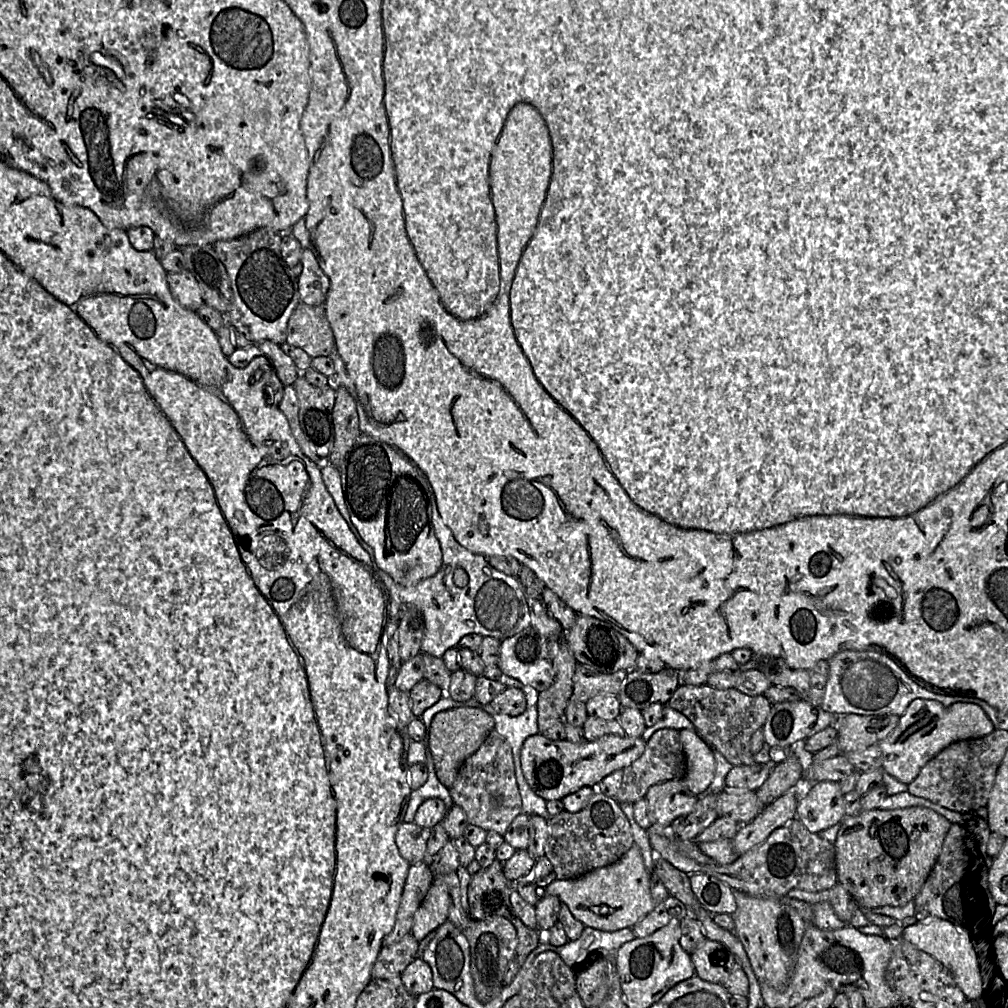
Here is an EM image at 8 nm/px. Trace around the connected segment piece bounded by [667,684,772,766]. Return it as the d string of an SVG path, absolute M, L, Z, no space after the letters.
M681 684L667 705L685 715L695 726L696 733L733 766L756 763L750 751L750 740L752 734L763 727L772 706L763 694L750 696L734 687L716 689L706 684L699 686Z

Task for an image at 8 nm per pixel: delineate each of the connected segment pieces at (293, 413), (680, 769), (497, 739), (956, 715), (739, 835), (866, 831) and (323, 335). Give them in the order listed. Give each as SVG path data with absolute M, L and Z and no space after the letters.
M289 385L289 386L284 387L283 398L278 405L278 408L287 418L292 435L295 438L295 440L297 441L298 445L300 446L302 452L317 465L321 465L321 460L328 460L328 459L322 459L321 457L317 456L314 453L314 451L309 446L309 443L307 442L306 438L303 434L303 431L301 429L300 422L299 422L299 415L298 415L299 401L298 401L297 394L296 394L296 391L295 391L293 385Z
M662 728L647 741L643 754L623 769L622 784L613 797L618 803L631 803L645 797L648 789L669 780L682 780L686 773L686 757L679 738L679 730Z
M495 729L491 731L479 749L464 761L449 793L453 804L464 810L469 824L504 835L513 819L523 813L512 748L507 739Z
M915 699L900 716L897 727L878 742L882 754L882 770L908 785L921 768L950 744L960 740L985 737L995 730L993 722L977 704L955 703L944 706L935 700Z
M787 791L768 804L750 822L740 824L740 828L731 839L735 852L740 856L764 842L777 828L786 825L796 817L799 801L796 796Z
M913 806L908 808L894 809L894 810L881 810L871 809L863 810L854 816L845 816L840 823L840 829L837 833L836 840L834 842L835 847L835 864L837 872L837 883L841 884L846 891L852 896L857 904L862 909L871 910L873 908L883 906L901 907L907 904L909 901L914 900L917 893L920 891L923 883L925 882L928 873L930 872L943 843L945 835L950 827L951 823L943 816L937 814L931 809Z
M300 303L296 306L287 323L286 343L303 349L311 359L331 357L336 351L336 343L323 305Z

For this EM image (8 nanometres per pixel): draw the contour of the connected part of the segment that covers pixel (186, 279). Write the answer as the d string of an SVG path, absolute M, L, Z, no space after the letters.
M189 271L167 273L167 284L172 296L184 308L196 312L204 303L198 282Z

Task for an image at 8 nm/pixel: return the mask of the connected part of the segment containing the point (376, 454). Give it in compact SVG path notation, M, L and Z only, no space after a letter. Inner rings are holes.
M364 433L359 434L339 470L351 521L361 538L372 548L376 565L402 586L413 586L434 576L441 567L442 552L432 522L432 505L437 503L426 472L419 470L418 473L416 464L407 462L387 443ZM413 478L421 478L422 484L416 484Z

